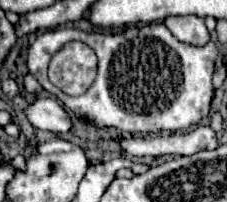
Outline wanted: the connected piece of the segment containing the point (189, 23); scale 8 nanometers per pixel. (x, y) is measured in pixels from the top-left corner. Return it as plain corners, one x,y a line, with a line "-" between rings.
169,16
165,18
165,26
171,34
191,46
205,46
207,44
207,28
203,18
199,16

